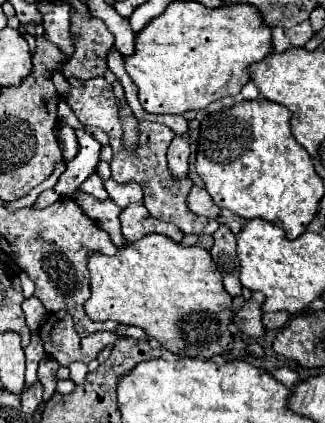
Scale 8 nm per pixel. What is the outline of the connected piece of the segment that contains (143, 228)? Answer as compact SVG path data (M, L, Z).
M134 203L134 205L126 207L122 211L122 215L124 215L122 217L122 231L128 237L126 239L128 243L134 243L134 241L138 241L138 239L142 239L142 237L146 237L150 233L160 233L160 235L166 235L172 241L180 243L180 239L184 235L176 225L160 221L160 219L154 219L146 211L146 207L140 205L140 203Z

